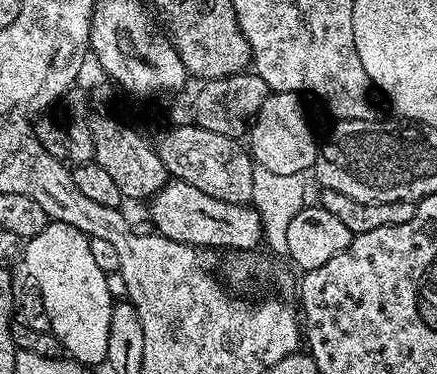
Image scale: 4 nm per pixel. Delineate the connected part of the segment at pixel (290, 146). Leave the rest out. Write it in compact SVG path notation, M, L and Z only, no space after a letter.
M271 92L262 103L262 107L254 116L248 131L248 138L250 137L248 149L257 166L278 175L302 175L306 173L306 170L309 172L315 166L319 144L312 135L312 129L308 125L300 101L302 101L301 96L294 92Z

